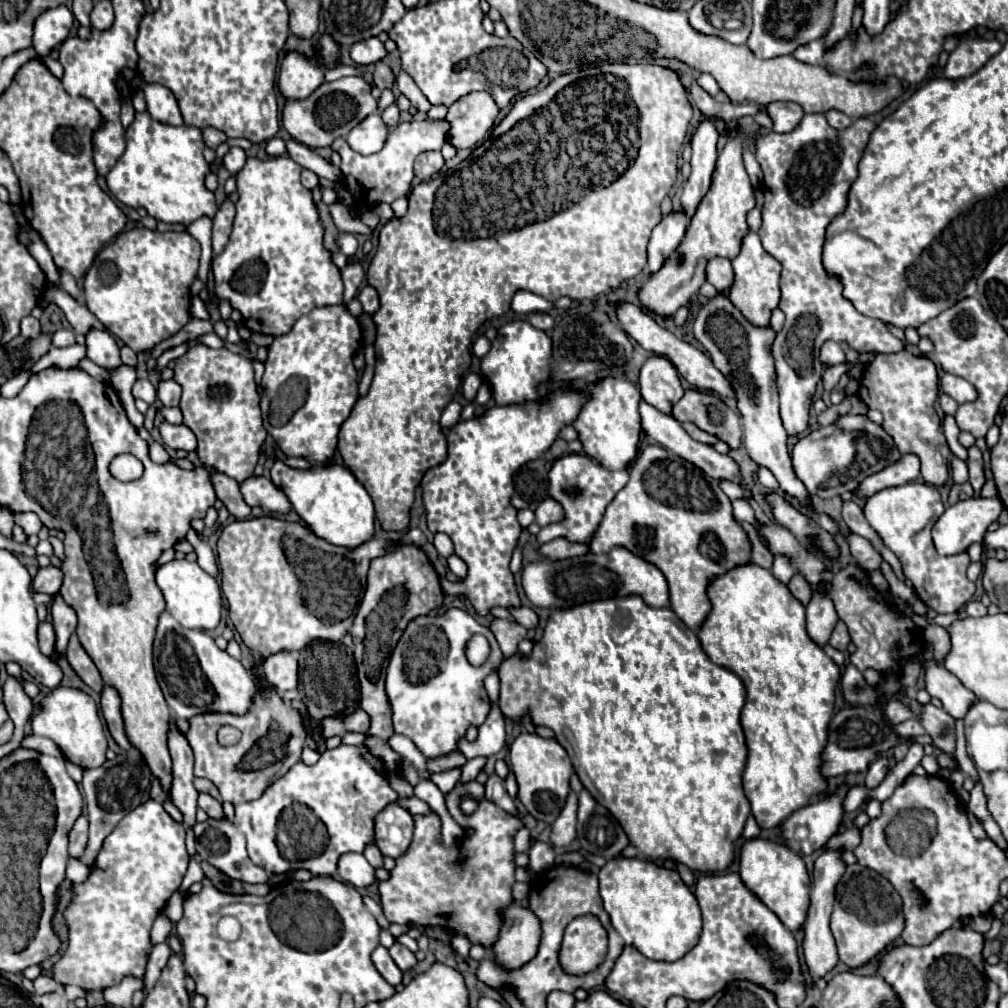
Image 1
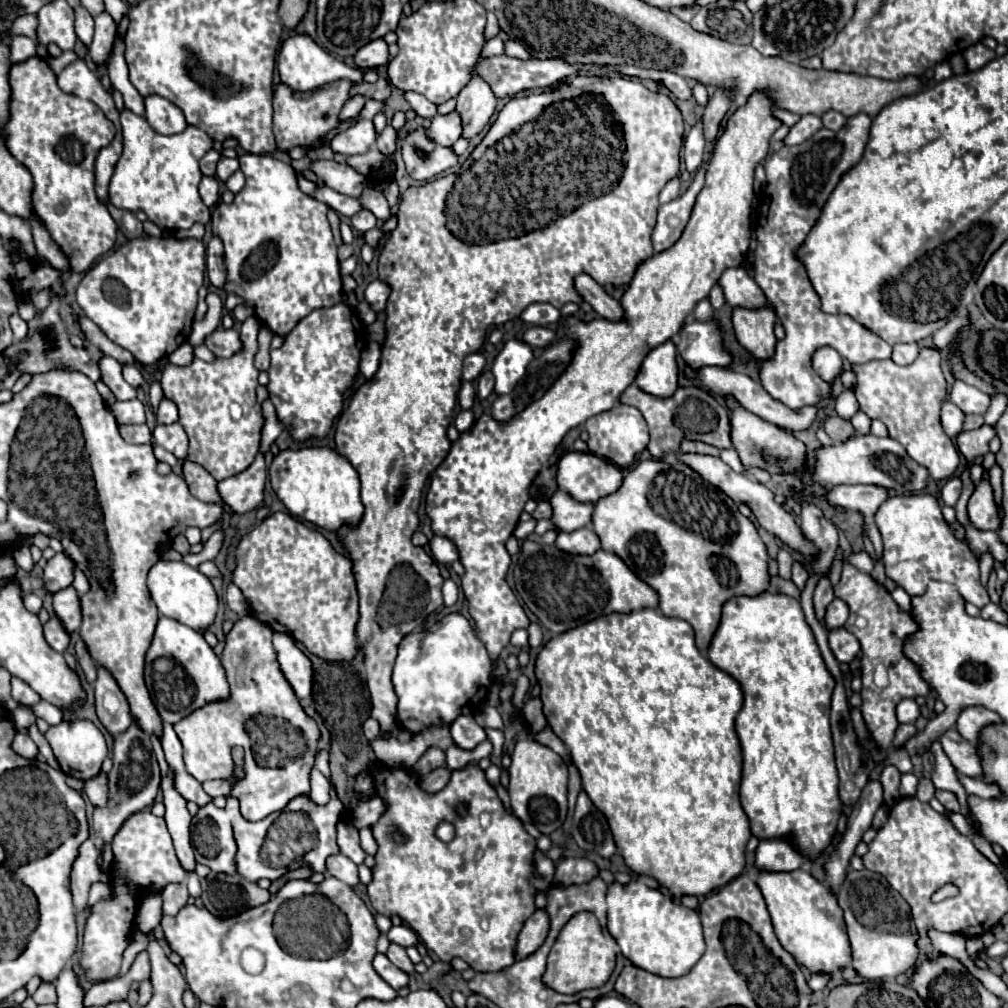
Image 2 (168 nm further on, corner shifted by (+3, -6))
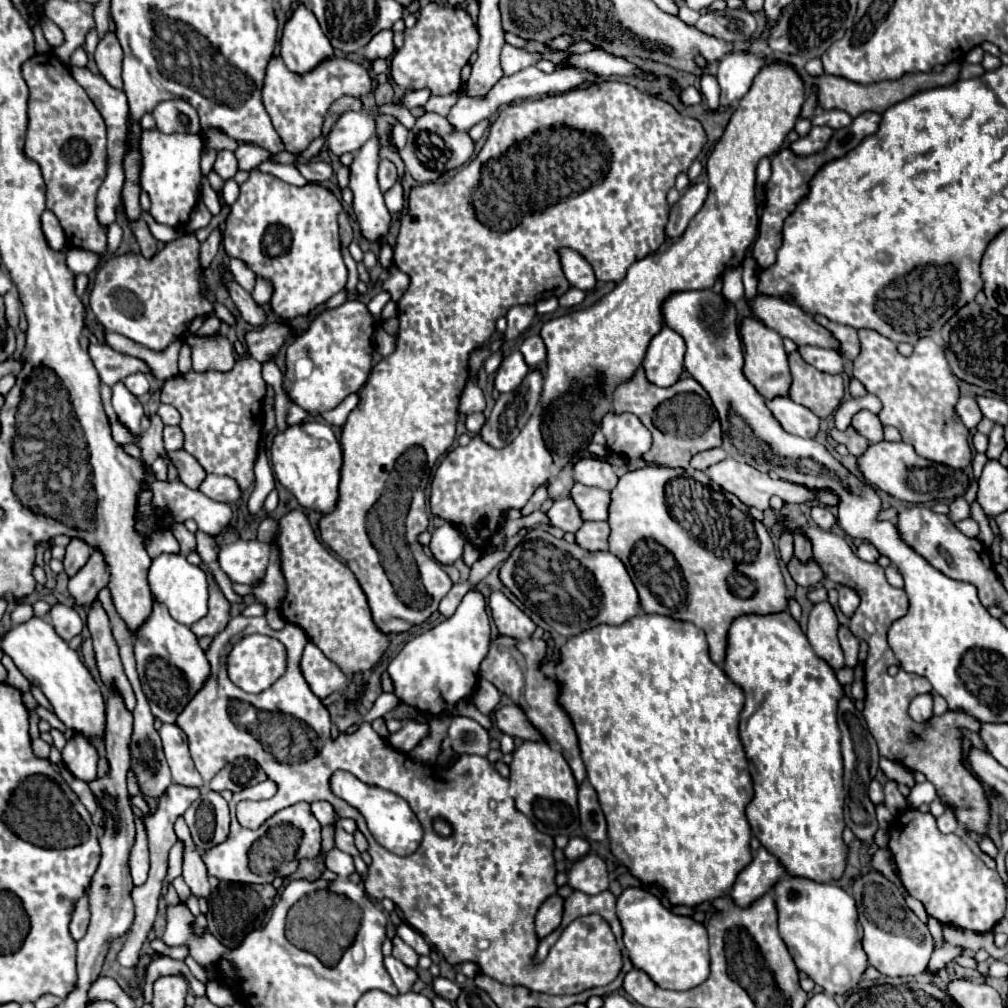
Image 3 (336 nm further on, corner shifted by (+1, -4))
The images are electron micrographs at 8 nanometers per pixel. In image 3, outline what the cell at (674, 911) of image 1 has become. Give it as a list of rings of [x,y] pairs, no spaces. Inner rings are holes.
[[[628,887],[622,891],[622,895],[616,901],[616,915],[618,915],[622,929],[624,929],[622,939],[628,949],[630,961],[634,963],[634,967],[648,973],[656,985],[660,985],[662,989],[686,991],[686,989],[700,985],[708,977],[708,973],[710,973],[710,969],[708,969],[708,961],[710,961],[708,935],[706,935],[706,927],[702,923],[696,923],[692,917],[672,913],[670,909],[666,909],[662,905],[662,901],[656,895],[652,895],[646,889],[640,889],[640,887]]]

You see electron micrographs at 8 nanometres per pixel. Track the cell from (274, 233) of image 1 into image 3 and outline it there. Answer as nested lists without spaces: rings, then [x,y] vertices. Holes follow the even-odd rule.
[[[252,169],[248,181],[240,185],[240,197],[236,199],[234,205],[230,205],[230,213],[226,217],[226,227],[222,231],[222,245],[228,257],[240,259],[258,277],[272,283],[270,307],[280,319],[292,321],[346,287],[348,271],[340,253],[338,221],[336,221],[340,211],[342,211],[340,201],[328,189],[314,183],[308,183],[306,187],[294,187],[270,173]]]

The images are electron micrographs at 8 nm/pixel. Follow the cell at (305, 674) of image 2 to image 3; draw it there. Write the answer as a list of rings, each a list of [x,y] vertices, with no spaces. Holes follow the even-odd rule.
[[[314,643],[306,645],[300,659],[300,669],[312,693],[320,699],[334,691],[346,689],[350,683],[360,685],[360,679],[348,679],[328,657],[324,657],[324,653]]]

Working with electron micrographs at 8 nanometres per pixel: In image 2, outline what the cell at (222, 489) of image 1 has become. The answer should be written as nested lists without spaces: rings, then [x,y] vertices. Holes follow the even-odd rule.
[[[190,459],[184,461],[182,465],[182,477],[184,481],[188,483],[190,487],[190,493],[194,497],[198,497],[200,501],[206,501],[206,503],[220,503],[226,513],[232,513],[230,507],[226,507],[222,503],[222,499],[218,499],[218,491],[216,491],[216,479],[198,463],[192,463]]]

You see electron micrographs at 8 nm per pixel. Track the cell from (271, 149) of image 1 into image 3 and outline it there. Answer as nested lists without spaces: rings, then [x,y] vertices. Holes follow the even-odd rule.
[[[376,105],[376,109],[374,109],[374,113],[388,113],[388,115],[394,115],[406,129],[412,129],[412,125],[414,125],[414,117],[412,117],[412,113],[406,109],[406,107],[402,107],[402,105]]]

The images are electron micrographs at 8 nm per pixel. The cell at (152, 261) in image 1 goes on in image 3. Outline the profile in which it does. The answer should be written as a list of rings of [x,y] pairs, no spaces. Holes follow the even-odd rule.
[[[192,233],[166,243],[150,259],[138,251],[114,255],[96,273],[90,309],[106,331],[120,333],[152,351],[164,351],[188,331],[194,317],[214,311],[200,289],[200,273],[200,241]]]

